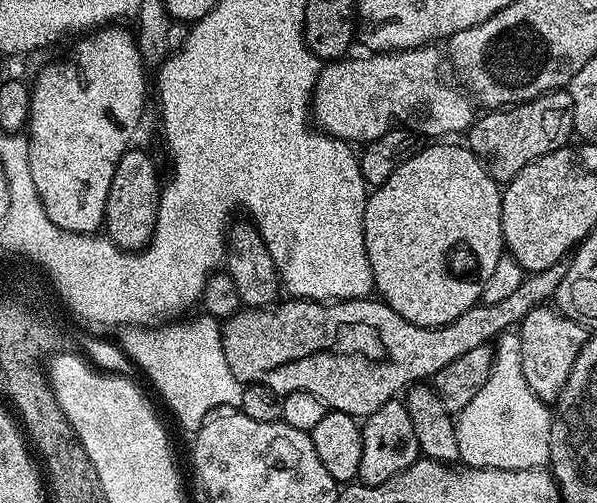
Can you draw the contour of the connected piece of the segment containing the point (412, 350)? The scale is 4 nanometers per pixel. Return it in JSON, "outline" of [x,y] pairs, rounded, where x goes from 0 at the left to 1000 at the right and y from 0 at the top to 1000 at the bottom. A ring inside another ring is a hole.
{"outline":[[[950,525],[925,527],[915,539],[898,539],[876,553],[871,575],[861,577],[844,598],[802,600],[786,610],[764,638],[740,650],[705,650],[663,622],[633,590],[534,598],[529,594],[481,592],[464,606],[402,614],[370,644],[375,706],[382,728],[407,765],[432,761],[464,785],[491,777],[514,777],[536,789],[554,817],[583,821],[595,829],[618,829],[643,803],[672,787],[688,765],[719,755],[744,726],[777,710],[784,694],[812,690],[834,668],[866,652],[891,614],[920,604],[945,559]]]}

